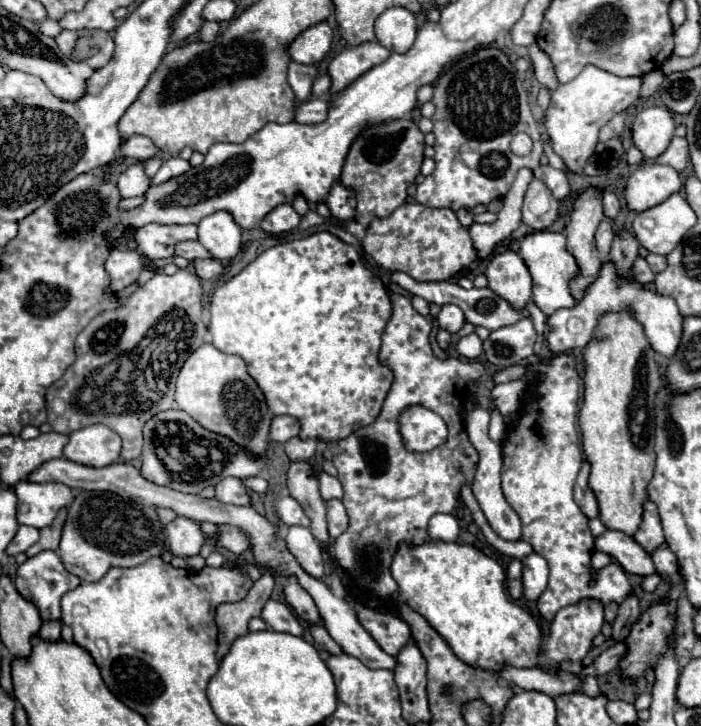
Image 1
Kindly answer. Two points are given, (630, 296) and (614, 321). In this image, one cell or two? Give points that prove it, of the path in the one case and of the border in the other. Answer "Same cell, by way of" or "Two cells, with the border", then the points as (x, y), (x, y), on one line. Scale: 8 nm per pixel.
Two cells, with the border (583, 349), (593, 338), (598, 320), (604, 312), (627, 310), (632, 311), (634, 318), (644, 327), (648, 342), (663, 359)

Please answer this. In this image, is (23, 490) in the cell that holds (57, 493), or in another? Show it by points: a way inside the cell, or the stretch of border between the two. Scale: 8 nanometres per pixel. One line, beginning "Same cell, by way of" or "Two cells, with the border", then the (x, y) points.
Same cell, by way of (36, 500)

